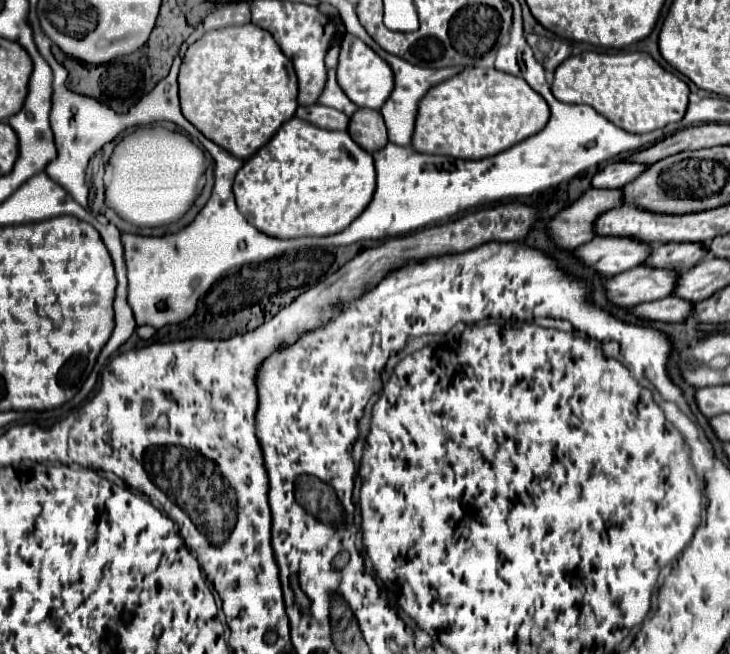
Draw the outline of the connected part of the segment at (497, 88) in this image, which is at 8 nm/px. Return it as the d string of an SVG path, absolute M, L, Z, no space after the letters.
M465 68L457 76L431 88L427 96L419 102L413 148L425 154L443 154L443 156L467 158L467 160L473 160L475 156L477 160L503 152L513 144L537 134L541 128L545 128L547 120L549 120L547 102L523 78L515 78L495 68Z

